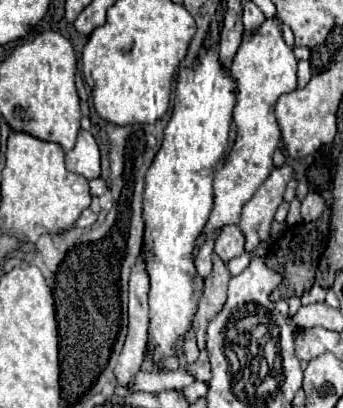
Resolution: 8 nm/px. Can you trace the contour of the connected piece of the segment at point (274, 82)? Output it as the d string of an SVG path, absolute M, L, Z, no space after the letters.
M278 16L266 18L252 32L244 30L240 48L230 66L230 76L236 82L236 88L234 88L236 142L226 162L214 176L214 208L204 228L204 234L198 238L196 250L204 242L206 232L210 232L212 228L224 228L228 224L240 222L242 206L252 198L252 194L260 188L260 184L272 172L272 154L282 138L276 116L274 116L274 106L280 94L296 90L296 58L294 58L292 48L282 38Z

